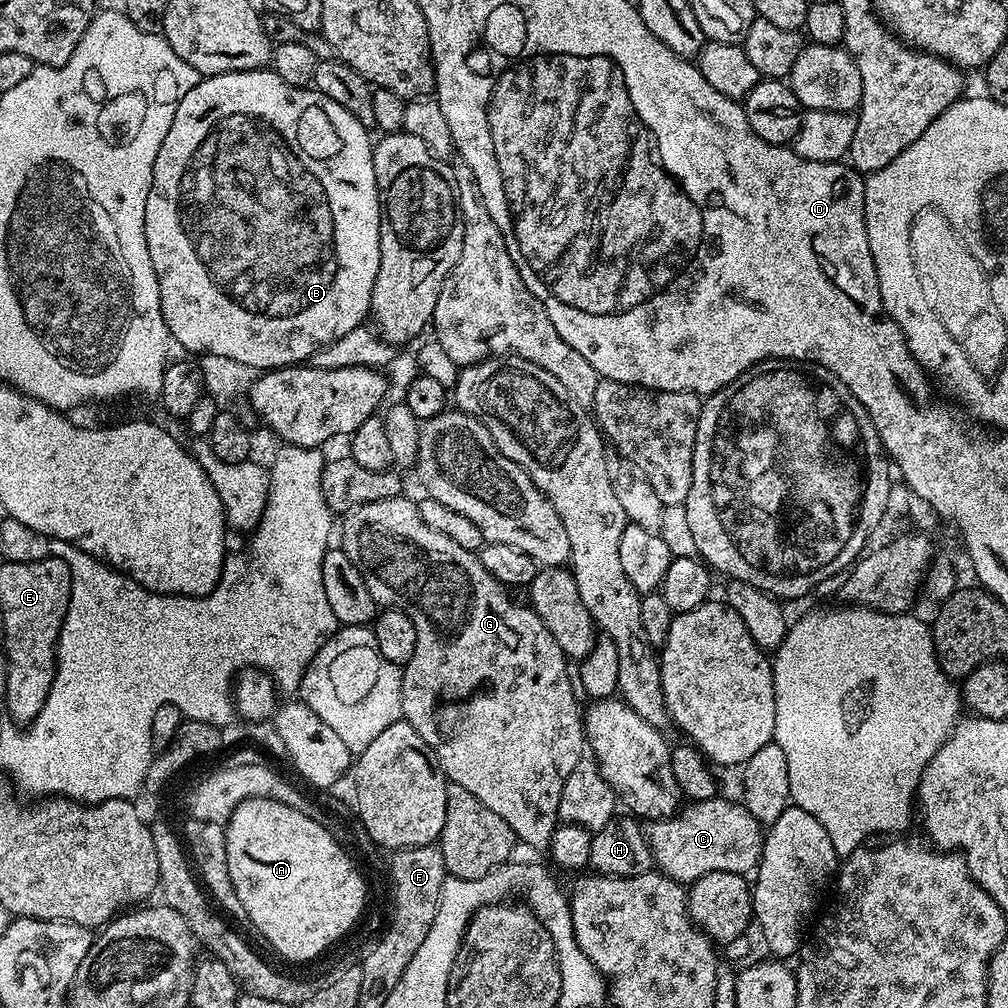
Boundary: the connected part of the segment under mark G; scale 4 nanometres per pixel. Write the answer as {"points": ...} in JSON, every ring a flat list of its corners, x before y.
{"points":[[399,495,389,500,370,502,347,513,345,520,348,521,344,524,342,541,347,556,355,557,358,561,360,572,364,575,366,586,377,606,402,610,414,622,414,630,418,630,418,646,414,650,414,658,410,658,410,662,402,668,403,719,407,720,410,726,414,726,418,734,422,734,422,742,430,746,430,750,438,758,440,769,451,783,470,790,470,794,474,794,474,798,478,798,482,806,494,810,494,814,498,814,498,818,502,818,502,822,510,826,521,845,529,844,532,848,547,849,554,830,558,827,558,806,562,802,562,786,566,786,566,778,570,778,574,766,578,766,578,762,586,756,582,708,576,705,577,689,574,684,572,689,572,684,568,681,569,661,559,648,554,635,550,630,546,630,542,618,538,618,538,614,527,603,519,604,518,601,511,600,508,597,509,589,500,584,494,578,494,574,486,570,486,566,482,566,477,553,462,550,458,542,450,542,450,538,438,534,438,530,426,526,426,522,422,522,417,501,404,499,403,495]]}

